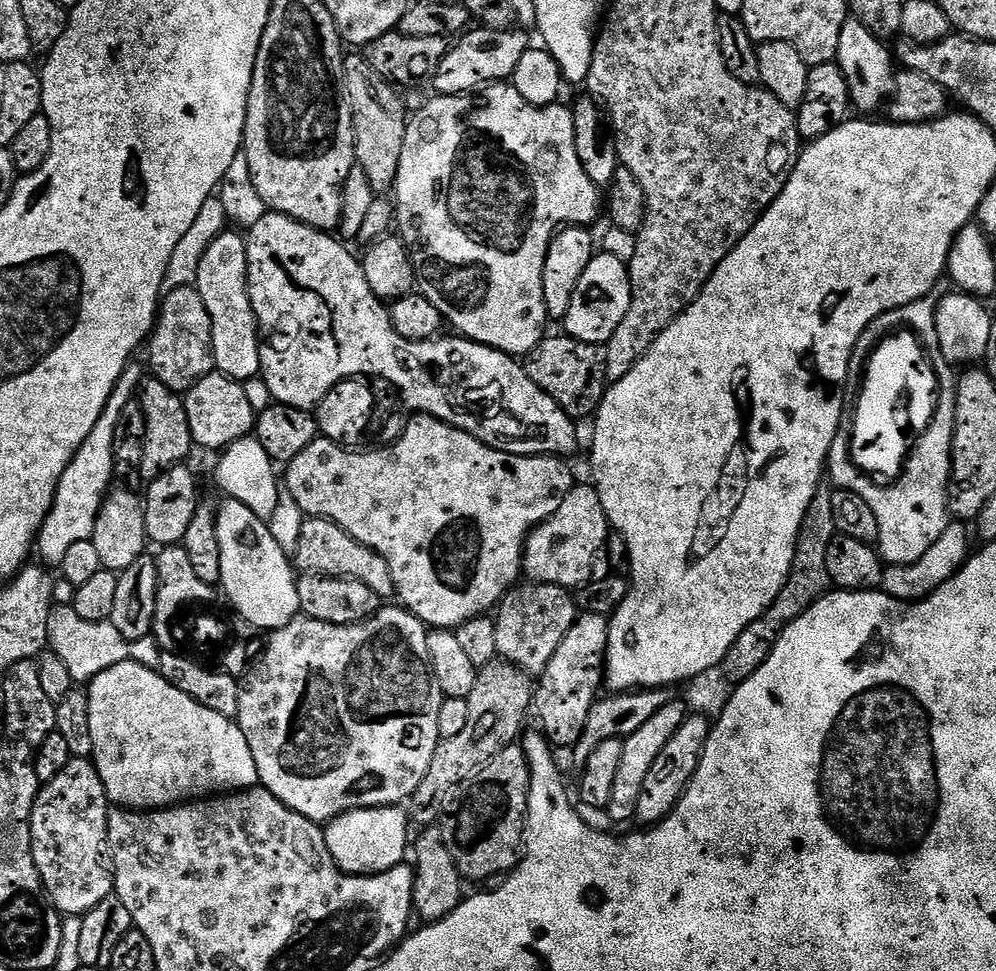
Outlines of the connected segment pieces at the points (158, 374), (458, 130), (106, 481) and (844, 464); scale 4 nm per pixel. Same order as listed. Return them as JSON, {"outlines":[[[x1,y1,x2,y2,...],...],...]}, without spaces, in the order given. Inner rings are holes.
{"outlines":[[[190,286,169,289,161,301,157,325,148,342,148,364,153,377,165,382,176,392,182,394,188,391,192,385,215,369,212,346,210,314,196,288]],[[508,82,485,87,480,95,475,98,468,94,433,95,433,100,426,101,424,108,418,109,409,119,406,143,402,146,402,163,398,166,398,178,394,189,396,224,404,245,412,254,419,295,425,296,439,310,441,317,447,323,449,320,457,328,453,329,461,337,473,340,475,344,497,348,499,352,506,352,513,358,524,358,540,345,540,341,546,335,544,327,550,324,546,298,542,294,542,270,546,266,546,254,550,250,552,240,565,226,591,225,591,220,602,212,602,192,590,180,586,170,582,168,582,162,578,160,571,107,560,108,561,105,555,103,549,104,546,108,539,108,526,102,526,98,522,98,522,94,518,94,518,90]],[[133,362,126,366,122,378,118,380,110,394,102,418,98,418,94,430,90,432,90,438,86,438,86,442,82,444,78,454,70,462,70,466,66,466,58,484,52,509,49,510,48,517,44,520,38,537,38,556,40,552,41,558,45,560,45,562,43,561,45,565,58,566,62,562,62,558,66,558,67,552,77,542,86,542,92,539,104,500,114,484,112,471,117,471,118,468,116,427,120,421,122,410,126,410,126,406,139,393,140,383,145,378,146,368,144,364,142,366,139,362]],[[925,298,914,302,910,306,902,306,893,312,883,312,879,320,870,322,870,326,858,338,858,346,850,358,848,368,856,368,856,372,865,372,868,358,872,351,883,342,887,336,901,328,918,330,919,337,926,342,932,359,936,359,937,368,940,368,939,381,944,387,945,398,941,401,940,410,931,423,928,436,921,440,920,447,916,449,916,456,908,464,907,475,899,480,898,486,891,487,889,491,872,488,861,476,854,471,852,461,852,433,851,421,846,419,839,424,839,432,835,435,832,449,828,455,826,472,832,486,839,491,858,494,865,499,870,510,874,511,874,518,878,518,878,551,885,565,913,564,926,554,938,538,948,528,950,523,950,485,952,483,952,435,956,429,956,382,957,373,952,365,948,364,939,349,938,332,935,330,935,310,937,301]]]}

